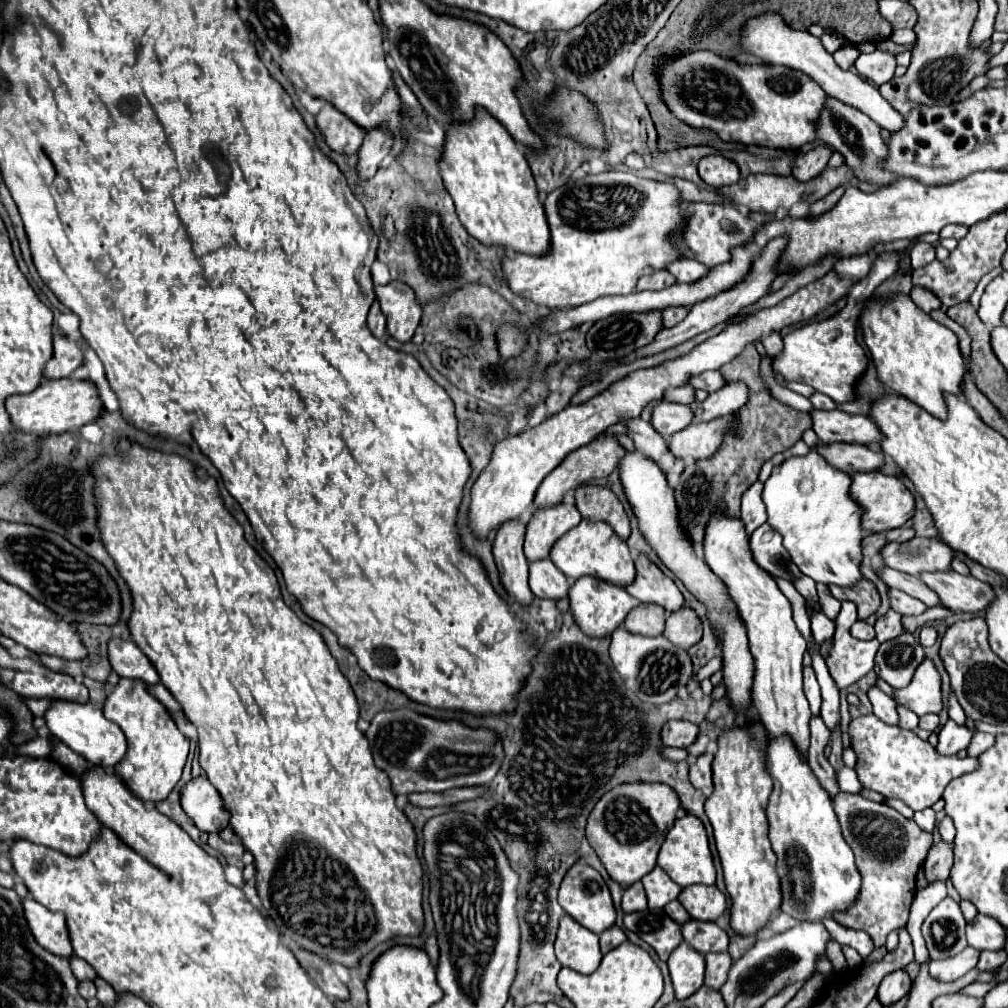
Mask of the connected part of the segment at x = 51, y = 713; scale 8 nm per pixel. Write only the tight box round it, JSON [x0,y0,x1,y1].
[45,701,127,767]

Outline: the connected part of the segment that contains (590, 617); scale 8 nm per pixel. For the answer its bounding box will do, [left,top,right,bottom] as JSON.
[569,575,639,635]

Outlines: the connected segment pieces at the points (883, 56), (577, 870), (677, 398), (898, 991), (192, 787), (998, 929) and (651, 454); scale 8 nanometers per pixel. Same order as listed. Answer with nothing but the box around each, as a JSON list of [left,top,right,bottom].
[[855,49,897,85],[559,863,615,933],[667,385,695,405],[877,971,911,1007],[181,775,227,833],[967,915,1005,951],[627,419,669,461]]

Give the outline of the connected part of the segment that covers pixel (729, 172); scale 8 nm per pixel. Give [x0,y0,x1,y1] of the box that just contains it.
[699,155,739,187]

